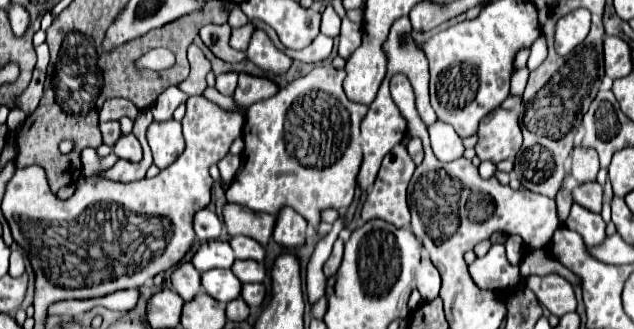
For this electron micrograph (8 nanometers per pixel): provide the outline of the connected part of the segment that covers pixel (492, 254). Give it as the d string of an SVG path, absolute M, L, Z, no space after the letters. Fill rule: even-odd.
M501 243L493 245L485 257L475 259L475 263L469 265L469 273L481 289L515 291L521 283L519 267L513 267L507 261L505 245Z

